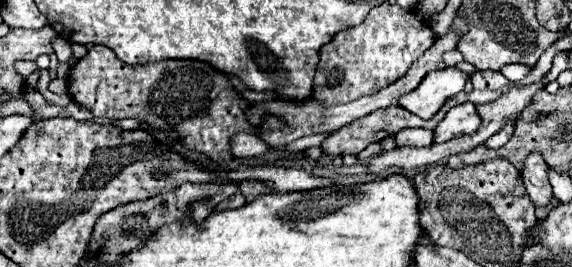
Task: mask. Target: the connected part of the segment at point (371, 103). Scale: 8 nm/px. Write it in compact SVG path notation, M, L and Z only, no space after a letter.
M454 18L454 24L452 24L452 30L444 36L444 38L438 38L432 48L428 48L428 52L424 52L424 56L420 56L420 60L416 60L416 64L412 64L412 68L406 72L406 76L402 76L400 80L396 80L392 86L380 90L378 94L372 94L372 96L364 96L364 98L358 98L350 104L338 104L338 106L320 106L316 100L308 98L308 100L284 100L284 98L274 98L274 100L268 100L268 102L260 102L256 106L252 106L252 110L248 110L248 120L252 124L260 124L262 122L262 114L268 112L268 114L274 114L274 116L280 116L286 120L286 128L284 130L274 130L274 132L262 132L260 138L268 144L268 146L284 146L284 144L290 144L302 136L312 136L312 134L324 134L324 132L334 132L346 124L350 124L352 120L358 120L374 110L380 110L380 108L388 108L392 104L398 104L398 100L412 92L420 82L422 78L430 72L430 70L440 70L444 68L444 62L442 62L442 52L446 50L452 50L456 48L456 42L458 42L458 34L460 32L466 32L466 18Z

